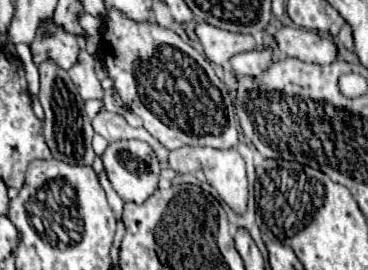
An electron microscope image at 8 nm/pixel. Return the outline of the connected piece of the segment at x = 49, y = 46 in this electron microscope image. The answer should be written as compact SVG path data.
M43 21L37 27L37 37L31 43L31 55L33 63L41 65L45 59L53 59L61 69L71 69L71 65L77 61L77 41L71 33L65 33L59 25L53 21Z

